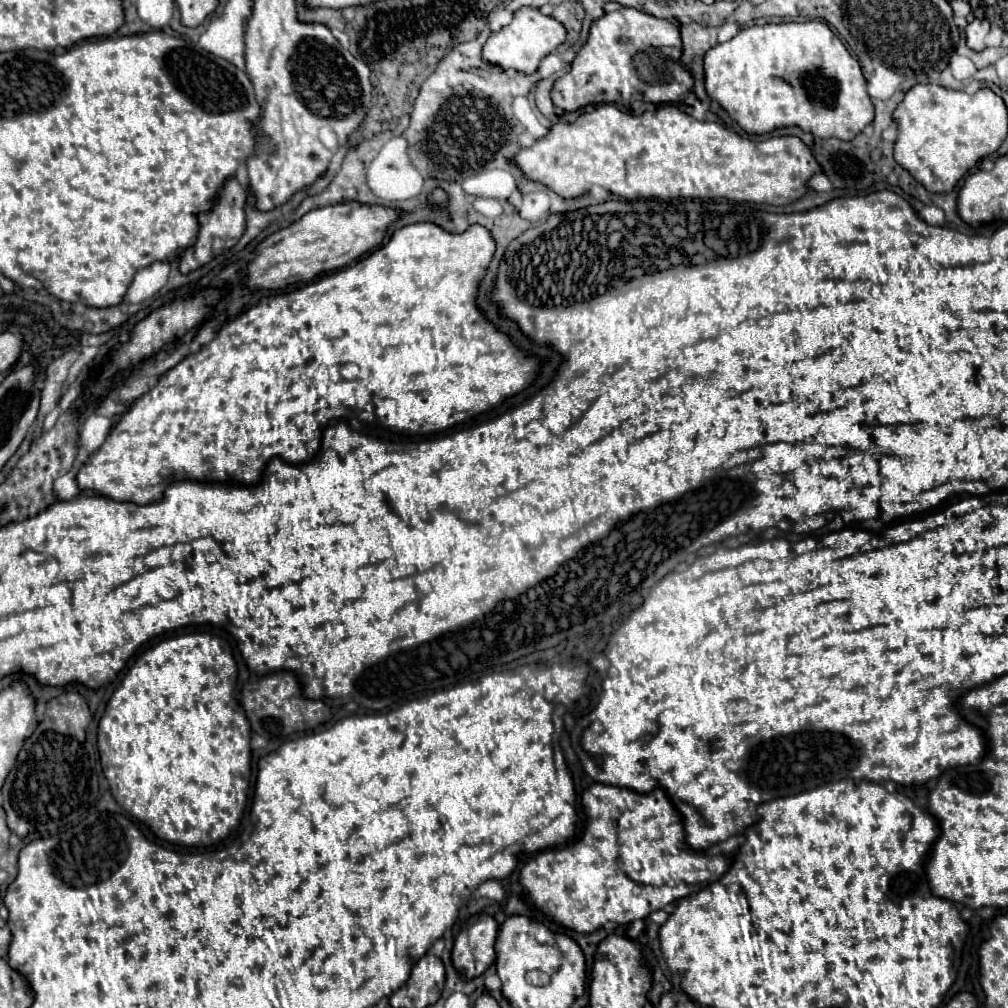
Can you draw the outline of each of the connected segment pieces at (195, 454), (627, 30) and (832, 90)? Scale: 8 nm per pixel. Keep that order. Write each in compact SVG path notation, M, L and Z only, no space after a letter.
M415 223L397 229L389 243L385 247L375 249L367 257L359 259L357 263L343 267L341 271L327 273L317 281L311 281L303 285L301 289L295 289L291 293L279 293L263 297L255 307L239 315L237 319L229 321L225 327L217 331L211 343L203 345L197 353L187 355L183 361L179 361L175 367L165 371L157 385L141 395L117 421L117 425L111 427L107 433L103 445L89 455L85 463L81 463L77 471L77 483L81 491L95 491L103 497L109 497L113 501L131 501L137 505L149 503L149 493L153 487L165 487L171 481L179 479L195 479L195 481L237 481L237 483L257 483L263 467L269 459L281 457L287 463L301 465L309 463L321 449L321 437L325 431L325 421L331 419L349 419L357 415L363 421L379 423L391 431L401 433L435 433L445 431L455 423L461 423L469 417L475 417L491 407L497 407L503 399L519 393L525 389L533 377L537 375L537 361L531 357L525 357L507 335L499 333L491 323L487 323L481 315L481 311L475 307L477 297L477 283L483 277L491 257L495 251L495 241L491 239L489 231L481 225L469 227L461 235L445 233L441 227L433 223Z
M639 9L605 13L603 19L593 21L589 39L571 63L569 73L555 81L551 91L553 103L563 111L577 111L599 103L629 106L636 100L654 104L679 102L693 89L693 75L681 61L681 55L681 31L667 19L657 19Z
M823 21L753 25L743 29L731 41L715 45L705 53L705 87L709 97L751 135L765 135L777 127L797 125L821 139L837 137L851 141L873 121L875 111L857 59Z

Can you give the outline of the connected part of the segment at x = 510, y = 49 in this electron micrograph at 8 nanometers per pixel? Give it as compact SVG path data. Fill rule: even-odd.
M521 7L515 11L513 21L499 29L497 33L491 33L491 37L483 45L483 59L499 65L503 69L517 69L523 73L533 73L539 67L539 61L553 53L559 45L563 45L567 39L567 31L561 21L557 21L551 15L543 15L535 7Z

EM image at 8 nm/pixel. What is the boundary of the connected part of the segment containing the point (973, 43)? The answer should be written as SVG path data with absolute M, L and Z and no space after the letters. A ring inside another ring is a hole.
M973 19L967 27L965 27L965 35L967 35L967 45L973 51L983 51L985 49L985 37L989 33L989 21L987 19Z

